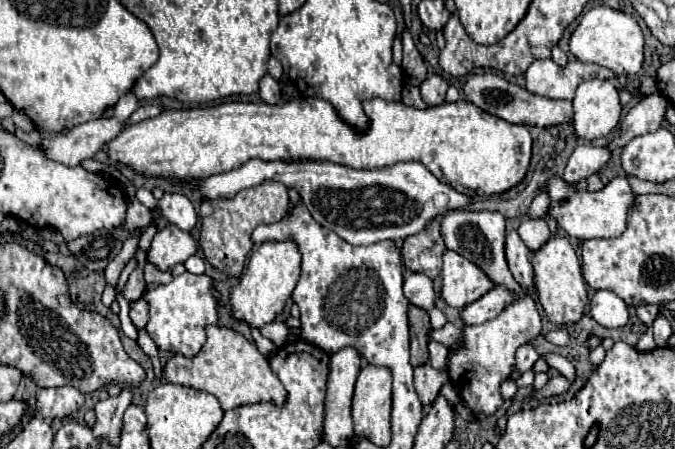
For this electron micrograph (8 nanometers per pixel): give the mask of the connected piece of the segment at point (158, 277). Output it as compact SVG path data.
M148 264L148 266L144 268L144 272L146 272L146 284L148 284L148 288L160 286L160 284L166 284L166 282L172 280L172 274L170 274L170 272L162 272L162 270L158 270L158 268L152 266L152 264Z

